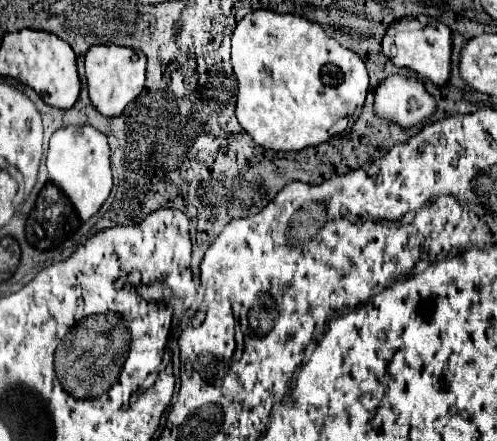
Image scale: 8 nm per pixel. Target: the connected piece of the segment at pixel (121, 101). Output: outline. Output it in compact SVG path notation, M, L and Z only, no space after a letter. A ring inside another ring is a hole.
M93 45L85 55L85 71L89 79L89 97L97 111L105 117L117 117L145 87L147 59L143 51L119 45Z

